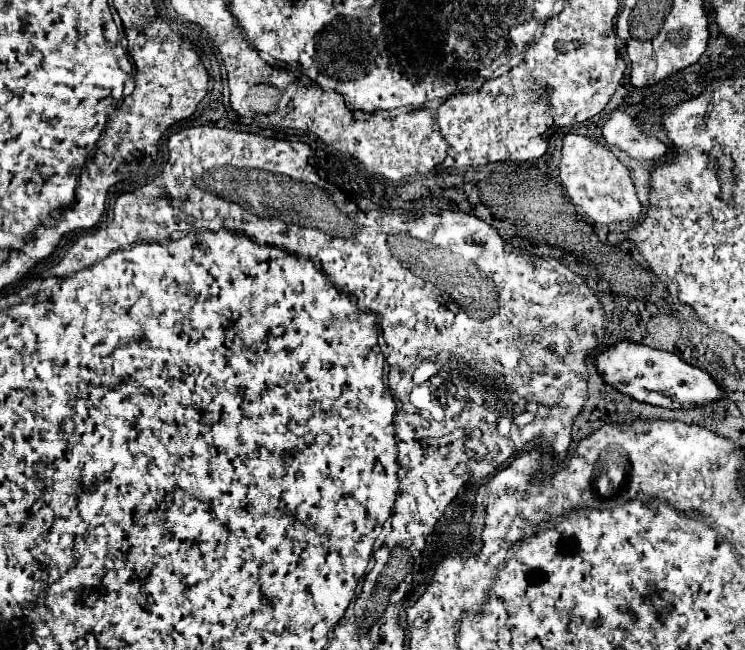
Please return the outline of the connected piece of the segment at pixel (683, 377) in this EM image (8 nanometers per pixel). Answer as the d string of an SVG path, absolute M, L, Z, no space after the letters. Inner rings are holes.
M631 341L603 349L603 353L595 359L595 365L605 383L613 385L617 391L627 393L635 401L665 409L691 409L725 397L725 391L713 381L713 377L699 367L681 361L675 353L651 349Z

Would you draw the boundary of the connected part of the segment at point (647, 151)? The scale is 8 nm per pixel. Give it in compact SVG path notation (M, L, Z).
M615 111L613 117L603 127L603 137L609 145L617 145L621 151L629 153L635 159L645 161L661 161L667 159L669 147L657 141L655 137L647 137L637 129L637 125L621 111Z

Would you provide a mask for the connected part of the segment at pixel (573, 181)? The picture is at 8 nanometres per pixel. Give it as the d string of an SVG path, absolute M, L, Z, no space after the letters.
M567 133L563 137L559 177L571 201L579 205L595 223L639 221L641 203L637 201L627 167L599 141Z

